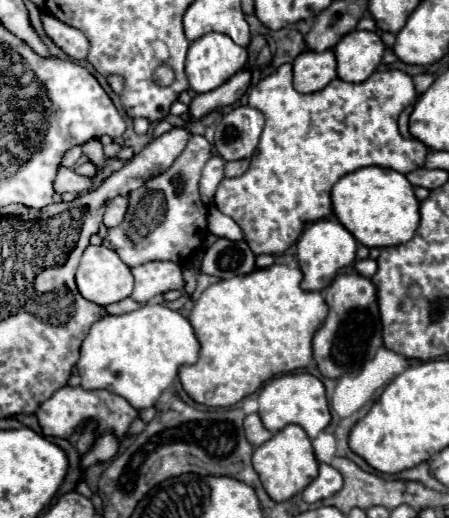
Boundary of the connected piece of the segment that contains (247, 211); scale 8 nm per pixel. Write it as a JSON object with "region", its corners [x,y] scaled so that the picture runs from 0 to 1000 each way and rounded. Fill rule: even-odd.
{"region":[[[633,124],[624,127],[610,143],[592,147],[588,154],[579,154],[561,174],[557,174],[557,185],[552,185],[552,201],[570,212],[579,212],[592,228],[592,243],[588,243],[588,259],[579,266],[579,278],[575,278],[575,290],[566,293],[566,301],[557,305],[557,324],[530,340],[530,344],[499,344],[486,359],[486,405],[503,417],[512,417],[517,425],[526,425],[535,432],[535,440],[543,444],[543,459],[557,475],[557,483],[575,494],[575,490],[628,490],[637,486],[650,471],[659,471],[659,463],[668,459],[673,444],[704,429],[704,425],[717,425],[717,421],[731,421],[739,413],[739,390],[735,390],[735,367],[739,359],[766,340],[766,336],[780,336],[797,324],[815,324],[815,320],[846,320],[846,324],[869,324],[869,328],[882,328],[891,336],[904,336],[913,332],[918,324],[935,324],[944,320],[944,309],[949,309],[949,297],[953,297],[953,286],[940,278],[940,274],[927,274],[918,266],[895,266],[891,255],[886,255],[886,220],[904,208],[904,205],[918,205],[927,201],[931,193],[931,178],[927,178],[927,166],[922,166],[922,154],[891,139],[891,135],[873,135],[873,139],[833,139],[820,154],[811,158],[797,158],[797,162],[780,162],[780,158],[766,158],[757,151],[744,151],[722,174],[713,178],[699,178],[699,181],[668,181],[655,174],[650,166],[650,127],[646,124]]]}

